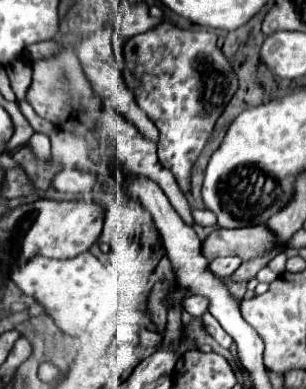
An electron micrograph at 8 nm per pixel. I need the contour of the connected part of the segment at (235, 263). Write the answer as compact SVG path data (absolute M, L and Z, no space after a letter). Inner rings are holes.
M233 255L233 257L223 257L223 259L219 259L219 261L213 261L213 263L209 265L209 269L211 269L215 275L227 277L227 275L231 275L239 265L241 265L239 257Z

